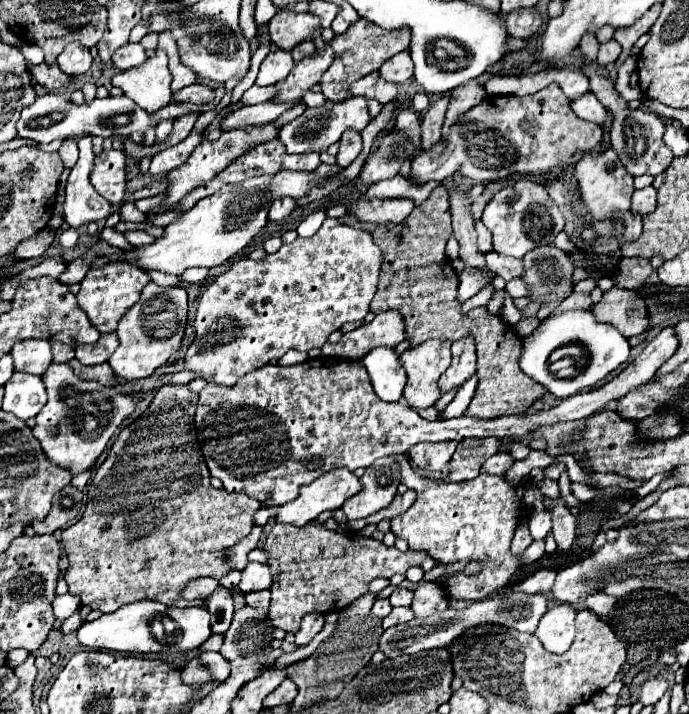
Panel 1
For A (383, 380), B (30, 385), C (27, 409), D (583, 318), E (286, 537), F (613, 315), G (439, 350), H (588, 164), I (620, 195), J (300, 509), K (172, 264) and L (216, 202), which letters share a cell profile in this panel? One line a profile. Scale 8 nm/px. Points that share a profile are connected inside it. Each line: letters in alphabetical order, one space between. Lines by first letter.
A
B C
D
E
F
G
H I
J
K L

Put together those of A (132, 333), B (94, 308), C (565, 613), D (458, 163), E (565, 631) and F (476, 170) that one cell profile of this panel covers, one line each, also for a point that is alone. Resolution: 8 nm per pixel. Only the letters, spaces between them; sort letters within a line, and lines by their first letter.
A
B
C E
D F

